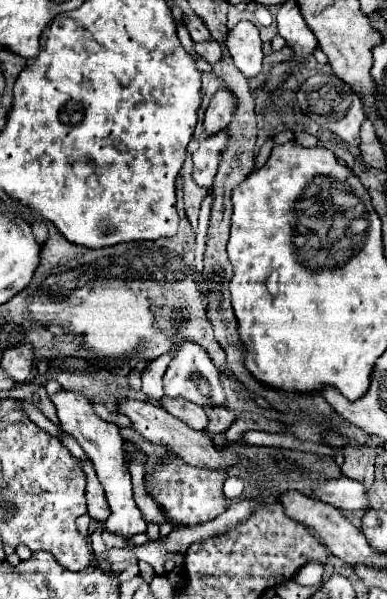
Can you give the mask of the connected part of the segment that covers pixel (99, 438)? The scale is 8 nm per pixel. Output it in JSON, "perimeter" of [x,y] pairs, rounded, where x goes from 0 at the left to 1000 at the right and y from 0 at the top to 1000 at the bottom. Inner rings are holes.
{"perimeter":[[[152,653],[132,663],[142,683],[147,683],[147,693],[152,693],[152,710],[158,716],[183,726],[209,746],[214,753],[225,756],[225,763],[240,770],[240,780],[251,786],[251,796],[266,810],[266,820],[271,820],[271,830],[276,830],[276,840],[287,846],[287,860],[276,863],[271,870],[271,883],[292,893],[307,893],[318,900],[333,900],[339,893],[354,893],[354,890],[375,890],[375,866],[364,860],[364,853],[354,850],[349,836],[344,836],[344,820],[339,820],[339,796],[333,790],[323,786],[323,766],[318,766],[318,746],[323,746],[323,736],[307,723],[307,713],[292,710],[292,706],[276,706],[266,699],[256,699],[240,686],[240,676],[235,676],[235,666],[204,653]]]}

